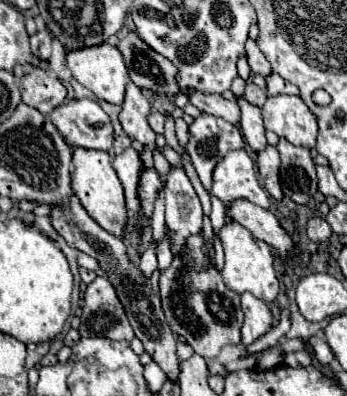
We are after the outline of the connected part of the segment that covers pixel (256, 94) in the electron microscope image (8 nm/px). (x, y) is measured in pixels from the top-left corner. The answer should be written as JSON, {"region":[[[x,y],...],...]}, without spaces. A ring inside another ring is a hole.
{"region":[[[247,83],[247,89],[245,89],[245,99],[247,101],[251,101],[253,105],[263,105],[265,103],[265,99],[267,99],[267,95],[265,95],[265,91],[261,89],[261,87],[257,87],[255,83]]]}

